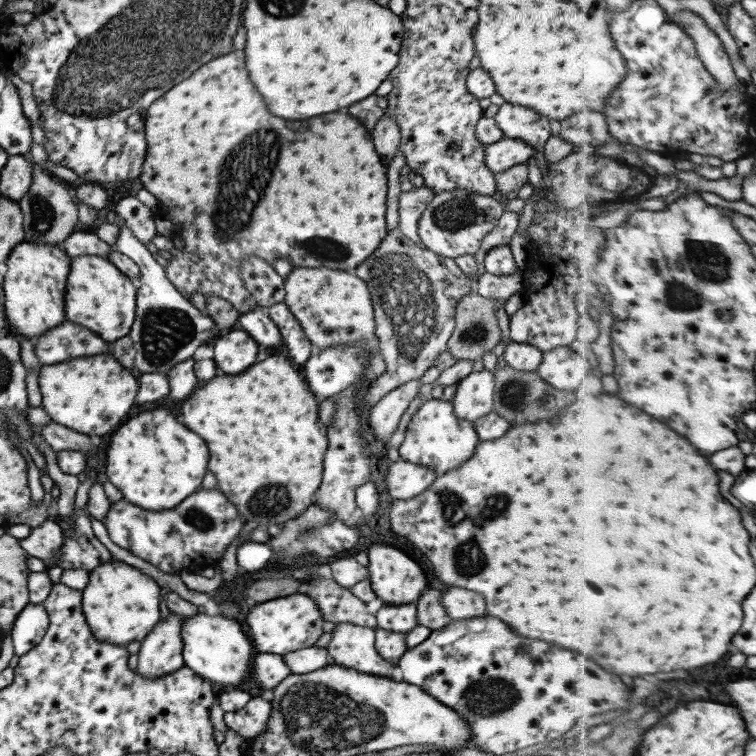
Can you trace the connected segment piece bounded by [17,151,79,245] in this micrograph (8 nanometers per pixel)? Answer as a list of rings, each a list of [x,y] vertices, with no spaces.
[[[29,151],[21,155],[31,163],[31,185],[23,198],[17,202],[22,214],[23,242],[60,245],[77,230],[79,224],[77,208],[71,200],[71,189],[69,185],[58,181],[34,164]]]

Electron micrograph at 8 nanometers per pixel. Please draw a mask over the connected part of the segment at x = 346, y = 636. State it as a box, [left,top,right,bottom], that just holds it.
[325,622,391,677]

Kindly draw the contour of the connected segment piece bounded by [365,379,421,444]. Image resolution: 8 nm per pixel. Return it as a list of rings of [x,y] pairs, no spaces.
[[[419,379],[406,382],[384,394],[368,410],[369,415],[365,422],[379,442],[388,442],[420,386]]]

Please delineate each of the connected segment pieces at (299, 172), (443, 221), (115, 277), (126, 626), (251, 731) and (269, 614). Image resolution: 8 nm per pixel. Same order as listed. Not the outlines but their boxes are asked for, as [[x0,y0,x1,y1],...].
[[138,50,386,313],[416,189,505,259],[65,255,136,342],[80,559,159,647],[223,697,271,740],[245,592,324,655]]

